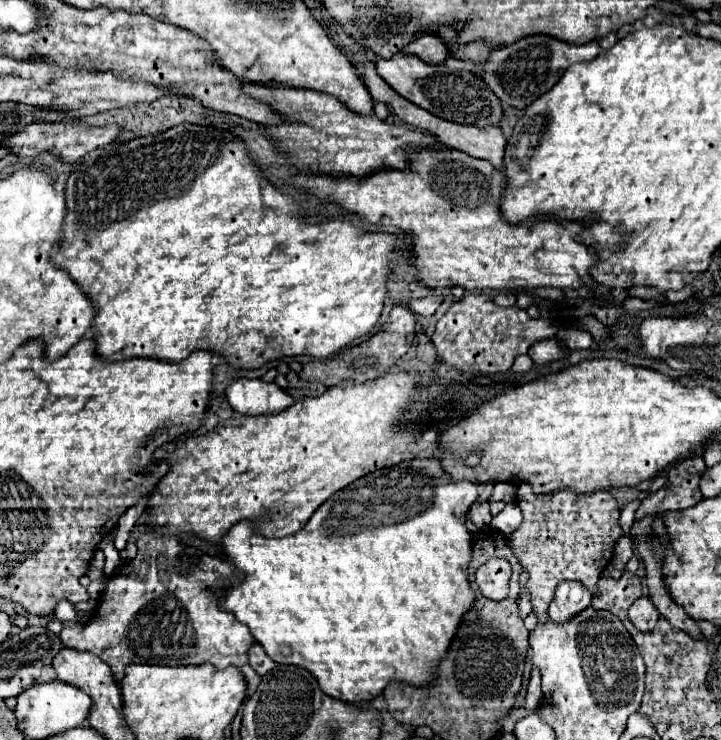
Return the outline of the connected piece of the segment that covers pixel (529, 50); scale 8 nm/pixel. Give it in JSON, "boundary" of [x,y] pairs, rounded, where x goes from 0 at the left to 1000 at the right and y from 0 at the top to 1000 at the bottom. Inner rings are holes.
{"boundary":[[[731,49],[709,62],[684,68],[678,73],[678,81],[673,81],[673,92],[656,92],[656,86],[650,86],[648,81],[642,84],[626,76],[621,76],[613,86],[626,95],[645,95],[656,100],[664,97],[670,108],[675,111],[675,116],[692,130],[698,141],[725,149],[739,135],[745,135],[745,130],[753,130],[756,124],[761,124],[761,119],[767,119],[767,114],[778,108],[778,100],[784,97],[784,92],[789,92],[789,86],[822,81],[831,70],[834,65],[828,57],[798,62],[798,59],[786,59],[764,49]]]}

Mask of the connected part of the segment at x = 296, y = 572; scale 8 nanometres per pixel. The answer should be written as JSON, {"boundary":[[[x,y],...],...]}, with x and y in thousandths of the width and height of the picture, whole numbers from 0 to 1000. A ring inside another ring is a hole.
{"boundary":[[[601,619],[567,622],[567,624],[553,627],[551,632],[540,632],[537,635],[537,657],[531,657],[531,659],[526,659],[520,651],[526,651],[526,649],[512,649],[512,643],[506,643],[506,649],[501,646],[501,651],[492,654],[495,659],[479,659],[479,662],[462,668],[448,681],[448,689],[436,692],[420,716],[412,722],[404,722],[395,727],[365,727],[362,722],[356,722],[356,714],[354,714],[356,708],[343,703],[343,705],[326,708],[304,738],[315,749],[315,754],[323,757],[323,762],[334,773],[340,773],[340,784],[334,789],[320,792],[315,797],[312,811],[309,811],[309,805],[304,805],[307,819],[315,827],[326,830],[334,843],[345,846],[348,857],[365,873],[365,878],[370,881],[370,886],[376,892],[381,892],[387,897],[420,900],[440,916],[442,930],[454,941],[484,949],[484,951],[512,949],[520,941],[531,938],[531,932],[548,922],[551,924],[562,922],[562,924],[573,924],[573,927],[598,924],[601,903],[606,903],[606,892],[612,892],[612,886],[617,886],[617,881],[623,878],[623,865],[628,865],[628,859],[634,857],[634,843],[639,843],[639,832],[645,832],[645,827],[650,827],[650,822],[656,819],[656,811],[659,811],[656,797],[650,795],[650,786],[648,786],[648,765],[650,765],[650,757],[656,754],[656,724],[645,714],[645,697],[648,697],[650,686],[664,676],[664,657],[656,651],[648,651],[648,649],[628,651],[614,638],[609,624]]]}

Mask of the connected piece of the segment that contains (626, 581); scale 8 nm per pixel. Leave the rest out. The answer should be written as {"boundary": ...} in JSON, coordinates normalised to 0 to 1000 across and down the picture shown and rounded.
{"boundary":[[[865,772],[859,784],[836,776],[831,784],[831,805],[822,808],[825,824],[845,824],[859,838],[870,838],[871,823],[890,803],[889,784],[883,777]]]}

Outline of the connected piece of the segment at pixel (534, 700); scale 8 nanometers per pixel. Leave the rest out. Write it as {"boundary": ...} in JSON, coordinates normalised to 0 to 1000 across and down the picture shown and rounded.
{"boundary":[[[745,903],[736,905],[736,922],[731,930],[731,943],[728,943],[728,957],[731,959],[745,959],[750,951],[750,908]]]}

